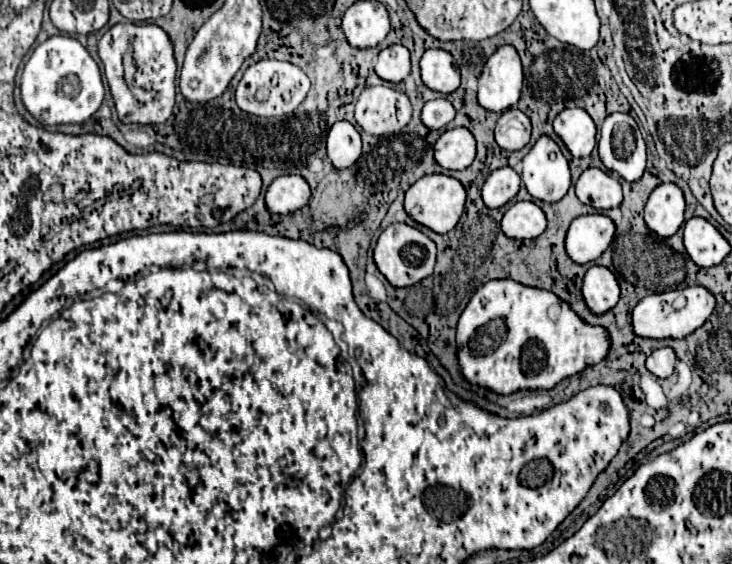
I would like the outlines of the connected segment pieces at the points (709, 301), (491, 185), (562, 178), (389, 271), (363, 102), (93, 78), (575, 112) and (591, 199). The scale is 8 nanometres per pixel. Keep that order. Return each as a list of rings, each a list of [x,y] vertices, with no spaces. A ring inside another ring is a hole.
[[[688,286],[684,290],[652,294],[640,300],[632,310],[632,326],[636,334],[640,334],[642,338],[686,338],[710,318],[714,308],[716,308],[716,298],[710,290],[706,290],[704,286]],[[678,296],[686,298],[686,306],[674,308],[674,302]]]
[[[504,166],[488,176],[482,188],[482,198],[488,208],[500,208],[506,202],[510,202],[518,194],[518,190],[520,190],[520,174],[516,174],[514,168]]]
[[[542,134],[522,160],[522,182],[536,200],[558,202],[570,188],[570,166],[558,144]]]
[[[392,224],[380,234],[378,244],[374,248],[374,260],[378,270],[386,276],[386,280],[392,286],[396,288],[414,286],[432,274],[436,262],[436,244],[418,228],[412,228],[408,224]]]
[[[370,86],[364,88],[356,102],[356,120],[366,134],[398,134],[412,120],[412,102],[392,86]]]
[[[50,36],[38,44],[22,72],[22,100],[26,108],[46,126],[84,122],[88,120],[104,100],[104,84],[98,64],[88,50],[72,36]]]
[[[564,108],[554,120],[556,134],[574,158],[586,158],[596,146],[596,126],[584,108]]]
[[[600,168],[584,170],[574,186],[576,186],[578,200],[594,206],[598,210],[616,208],[622,202],[620,182]]]

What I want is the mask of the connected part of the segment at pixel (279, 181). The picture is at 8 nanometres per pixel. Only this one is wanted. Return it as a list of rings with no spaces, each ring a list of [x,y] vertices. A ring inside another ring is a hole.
[[[298,174],[278,176],[266,192],[266,206],[274,214],[296,212],[302,206],[306,206],[308,200],[310,200],[310,186]]]

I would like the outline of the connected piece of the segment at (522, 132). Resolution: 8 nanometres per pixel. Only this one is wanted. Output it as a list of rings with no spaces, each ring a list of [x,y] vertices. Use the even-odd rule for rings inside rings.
[[[508,108],[498,118],[494,134],[500,148],[522,150],[530,142],[530,118],[518,108]]]

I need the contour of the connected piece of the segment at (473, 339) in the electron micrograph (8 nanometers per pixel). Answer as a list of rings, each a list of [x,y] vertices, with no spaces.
[[[502,278],[486,282],[470,298],[468,306],[464,308],[458,320],[456,342],[458,342],[458,362],[466,380],[470,380],[472,384],[476,382],[478,386],[486,386],[496,394],[512,394],[516,390],[534,390],[534,388],[550,390],[566,376],[578,374],[584,368],[598,364],[598,360],[608,356],[610,332],[604,326],[586,324],[570,308],[570,304],[560,300],[554,292],[524,286],[510,278]]]

